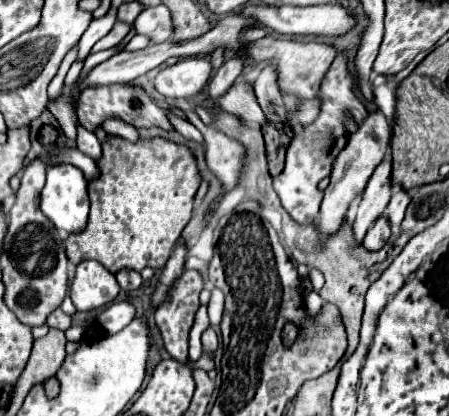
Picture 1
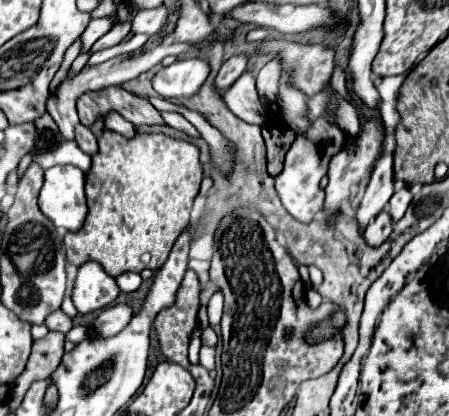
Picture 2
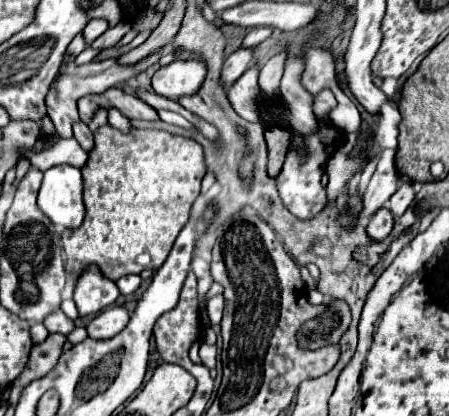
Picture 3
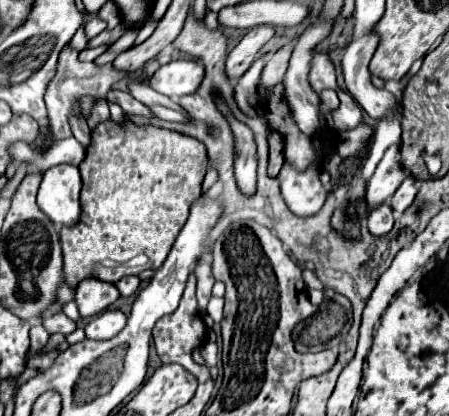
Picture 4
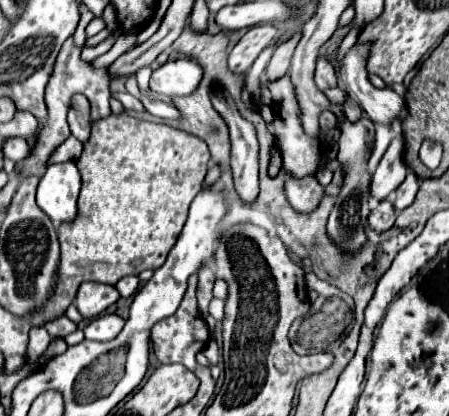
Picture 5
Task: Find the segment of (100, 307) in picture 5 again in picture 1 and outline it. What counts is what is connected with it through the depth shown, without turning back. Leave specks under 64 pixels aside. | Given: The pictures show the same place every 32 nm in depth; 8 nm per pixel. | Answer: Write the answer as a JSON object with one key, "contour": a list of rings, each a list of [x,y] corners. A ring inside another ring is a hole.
{"contour":[[[82,260],[70,284],[70,298],[80,312],[96,310],[116,298],[120,286],[116,276],[96,260]]]}

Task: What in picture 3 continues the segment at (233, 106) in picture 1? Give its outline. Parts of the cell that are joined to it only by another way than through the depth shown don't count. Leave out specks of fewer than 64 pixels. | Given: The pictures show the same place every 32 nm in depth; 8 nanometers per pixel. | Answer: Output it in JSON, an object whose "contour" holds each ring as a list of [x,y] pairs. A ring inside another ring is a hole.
{"contour":[[[258,66],[246,70],[234,86],[228,88],[228,100],[232,108],[248,122],[262,120],[262,106],[260,106],[260,90],[258,90]]]}

